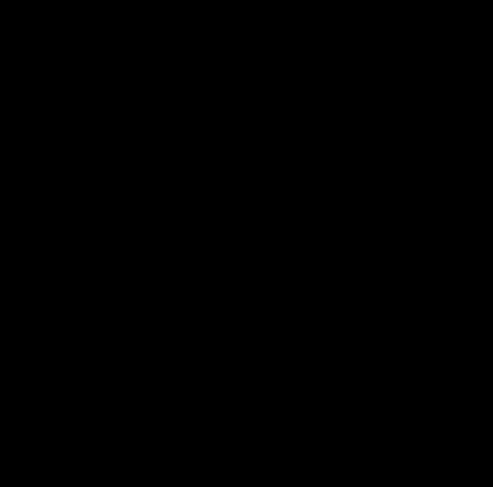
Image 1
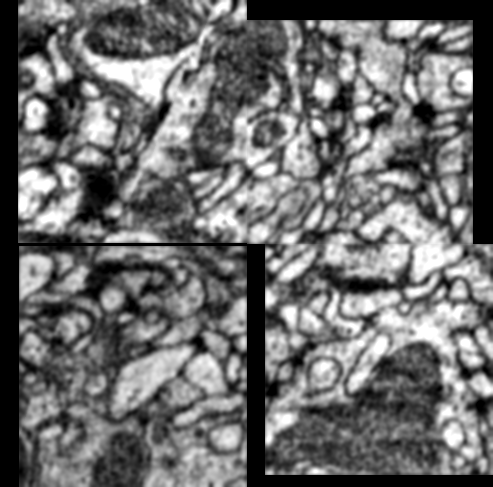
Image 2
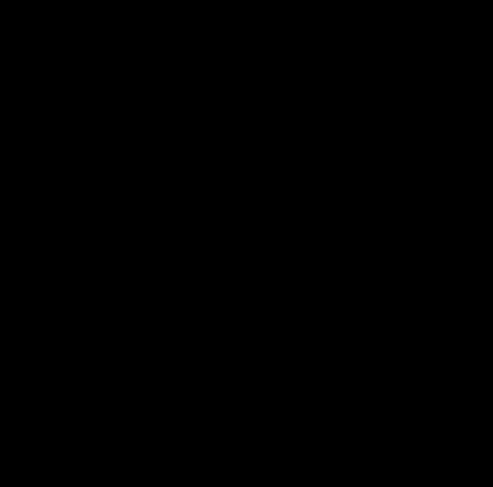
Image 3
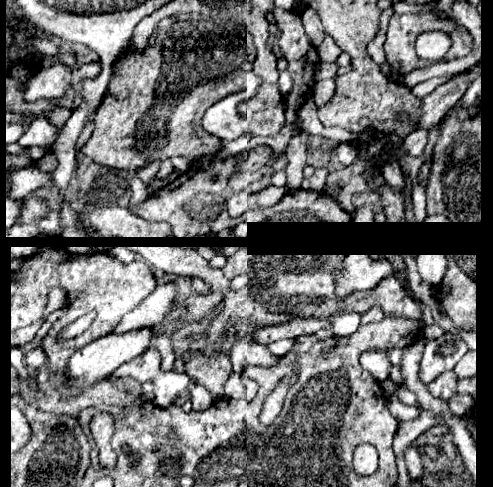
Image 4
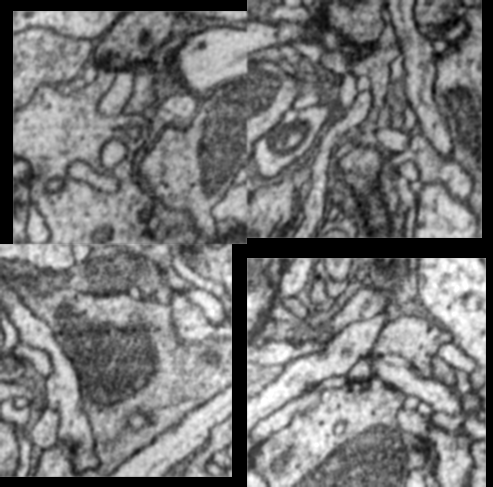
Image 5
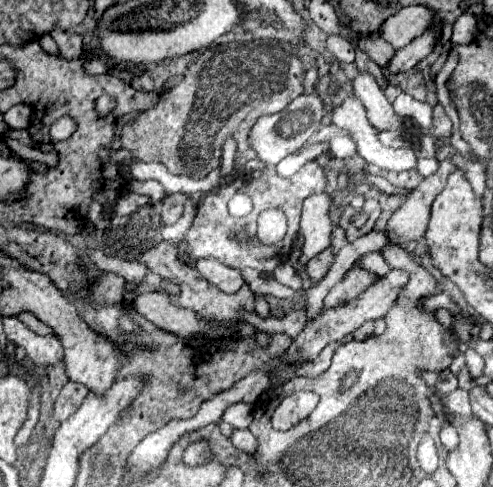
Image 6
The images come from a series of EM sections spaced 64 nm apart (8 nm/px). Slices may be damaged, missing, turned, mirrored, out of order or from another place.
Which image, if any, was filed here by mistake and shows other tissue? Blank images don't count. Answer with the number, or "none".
none

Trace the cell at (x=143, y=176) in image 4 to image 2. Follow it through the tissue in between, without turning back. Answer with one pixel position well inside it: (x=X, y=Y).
(x=195, y=178)

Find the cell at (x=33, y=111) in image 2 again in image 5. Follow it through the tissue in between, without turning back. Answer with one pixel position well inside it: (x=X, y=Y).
(x=18, y=169)

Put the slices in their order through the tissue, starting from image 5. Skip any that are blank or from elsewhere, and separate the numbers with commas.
5, 6, 2, 4

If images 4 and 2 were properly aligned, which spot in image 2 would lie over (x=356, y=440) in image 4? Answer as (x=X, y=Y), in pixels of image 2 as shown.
(x=442, y=416)

